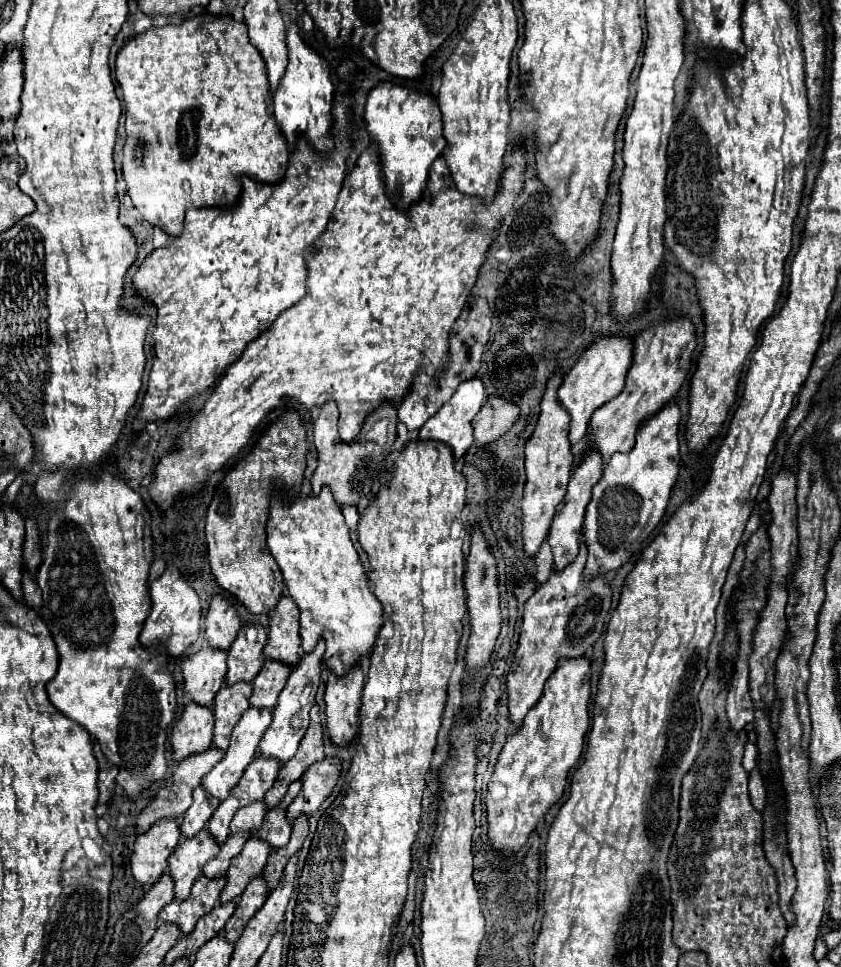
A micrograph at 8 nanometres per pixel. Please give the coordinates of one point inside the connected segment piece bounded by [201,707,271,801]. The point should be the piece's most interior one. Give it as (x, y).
(248, 732)

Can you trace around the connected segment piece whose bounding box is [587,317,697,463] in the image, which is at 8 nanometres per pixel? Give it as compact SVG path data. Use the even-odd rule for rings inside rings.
M671 319L667 323L661 323L661 325L653 325L649 327L647 331L643 331L637 339L635 339L635 349L633 349L633 363L627 371L627 381L625 381L625 389L615 397L611 399L609 403L605 403L603 407L599 407L593 417L591 417L591 423L589 423L589 435L587 435L587 447L595 447L601 455L603 455L603 461L607 463L611 459L613 453L627 453L633 449L635 445L635 435L639 431L639 425L653 417L659 409L663 409L679 391L689 367L691 367L691 355L693 355L693 349L697 345L697 339L695 339L695 327L689 319Z

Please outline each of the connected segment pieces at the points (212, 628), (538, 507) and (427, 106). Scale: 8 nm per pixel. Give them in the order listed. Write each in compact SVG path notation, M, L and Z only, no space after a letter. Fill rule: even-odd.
M215 597L211 601L211 607L205 615L205 639L213 649L227 651L231 643L237 637L237 631L241 629L241 621L237 617L235 607L221 599Z
M561 375L551 377L547 391L543 395L543 401L541 401L541 415L539 415L535 433L531 435L525 447L527 481L525 481L525 491L523 491L521 513L523 513L523 551L527 557L535 557L541 543L545 541L555 509L559 501L563 501L565 497L565 489L571 477L571 465L575 461L571 453L571 443L567 437L569 435L569 413L557 401L557 389L561 381L563 381Z
M383 81L369 93L365 123L369 137L377 143L387 197L399 211L407 211L407 207L421 199L427 187L431 163L447 145L443 137L441 111L431 95L419 95L407 87Z

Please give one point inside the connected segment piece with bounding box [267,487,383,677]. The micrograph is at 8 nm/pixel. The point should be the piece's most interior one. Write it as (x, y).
(309, 539)

